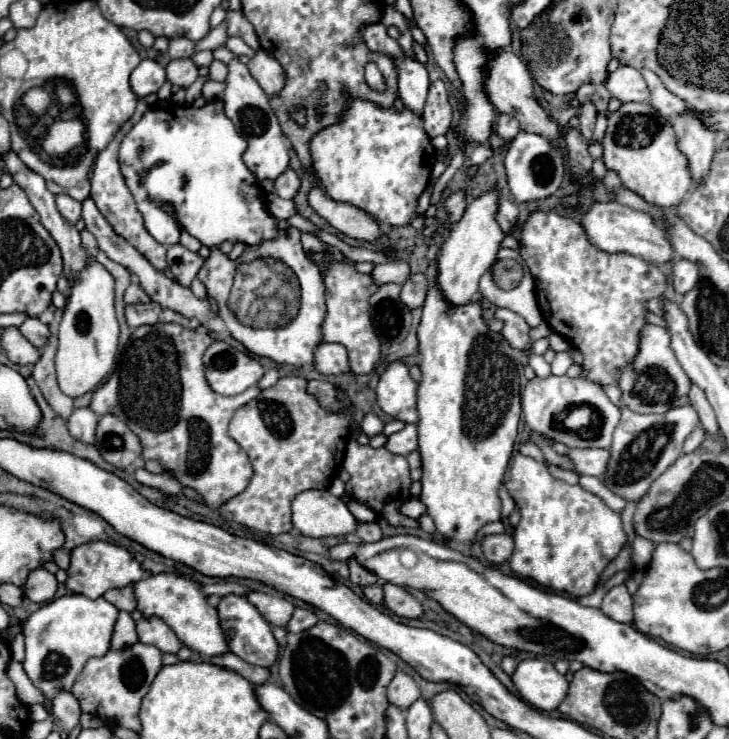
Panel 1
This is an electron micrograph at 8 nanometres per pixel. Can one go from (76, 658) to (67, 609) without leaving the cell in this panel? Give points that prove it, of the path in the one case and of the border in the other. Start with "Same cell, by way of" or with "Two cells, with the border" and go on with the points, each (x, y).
Same cell, by way of (58, 634)

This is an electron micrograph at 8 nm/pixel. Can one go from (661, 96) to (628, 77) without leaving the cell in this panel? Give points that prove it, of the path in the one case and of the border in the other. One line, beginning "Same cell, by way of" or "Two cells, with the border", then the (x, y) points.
Two cells, with the border (641, 71), (642, 76), (644, 77), (644, 80), (646, 80), (646, 82), (648, 83), (648, 88), (651, 92), (651, 96), (648, 102)

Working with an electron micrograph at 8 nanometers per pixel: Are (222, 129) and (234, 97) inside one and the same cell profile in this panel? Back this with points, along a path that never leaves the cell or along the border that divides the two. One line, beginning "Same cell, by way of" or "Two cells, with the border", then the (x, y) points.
Two cells, with the border (220, 98), (229, 121), (232, 121), (238, 134), (247, 142), (247, 148), (244, 154), (242, 154), (242, 160), (259, 183)

